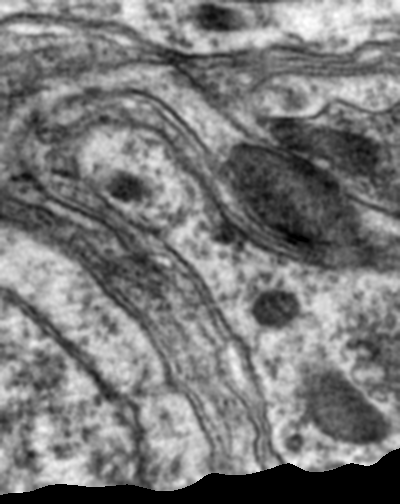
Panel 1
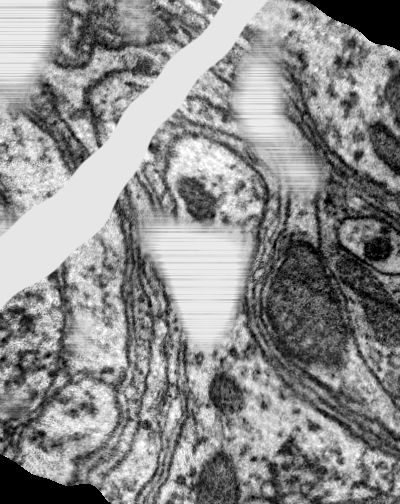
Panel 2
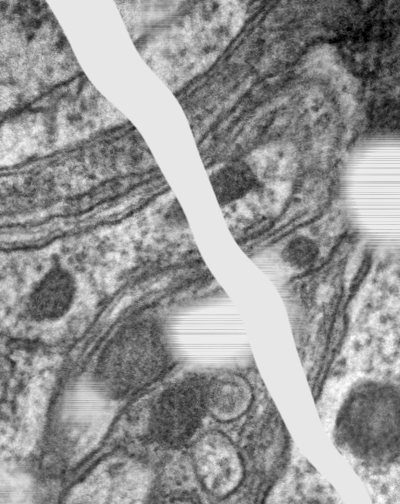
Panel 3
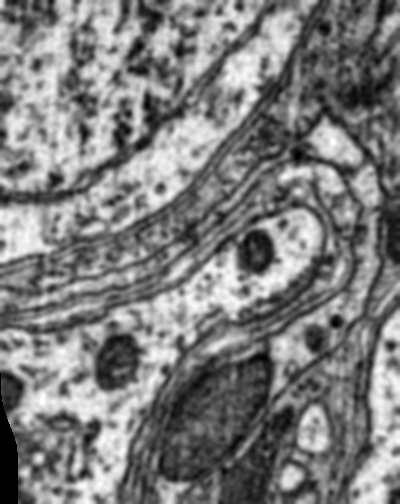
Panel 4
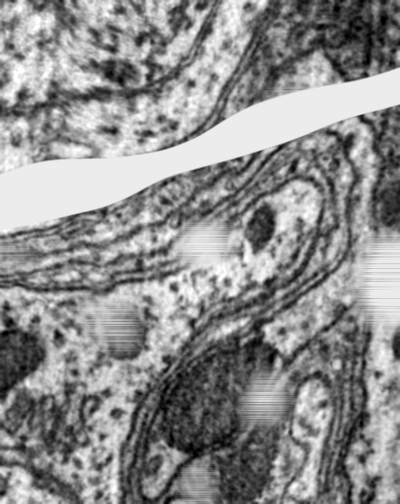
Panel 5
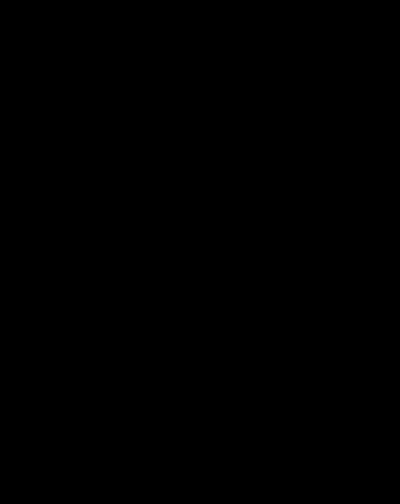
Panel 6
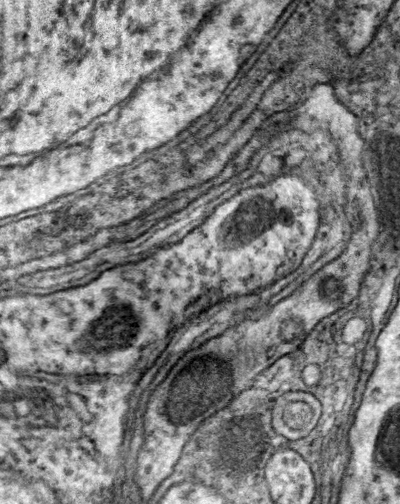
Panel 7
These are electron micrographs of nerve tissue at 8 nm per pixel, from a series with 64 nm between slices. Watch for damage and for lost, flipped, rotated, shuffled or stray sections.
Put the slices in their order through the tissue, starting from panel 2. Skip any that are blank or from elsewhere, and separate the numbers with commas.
2, 1, 5, 4, 3, 7

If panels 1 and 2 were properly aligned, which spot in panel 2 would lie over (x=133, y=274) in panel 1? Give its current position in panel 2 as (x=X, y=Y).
(x=151, y=291)

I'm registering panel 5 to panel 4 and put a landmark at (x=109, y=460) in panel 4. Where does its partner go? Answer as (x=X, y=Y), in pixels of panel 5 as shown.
(x=110, y=425)

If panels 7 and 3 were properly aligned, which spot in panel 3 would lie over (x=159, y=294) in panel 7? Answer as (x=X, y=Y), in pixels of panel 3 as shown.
(x=93, y=267)

